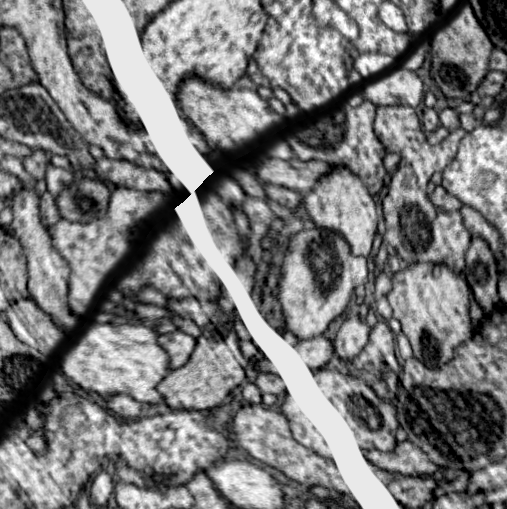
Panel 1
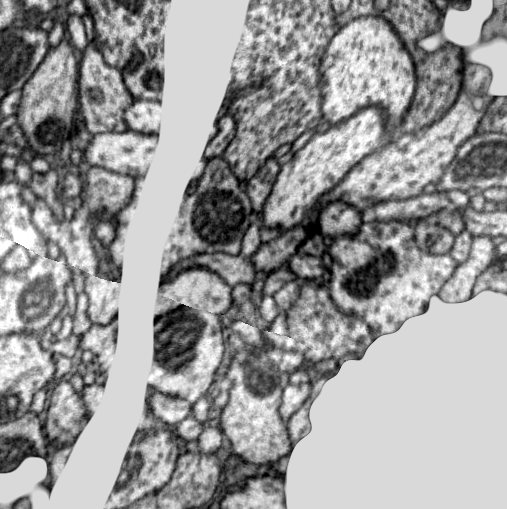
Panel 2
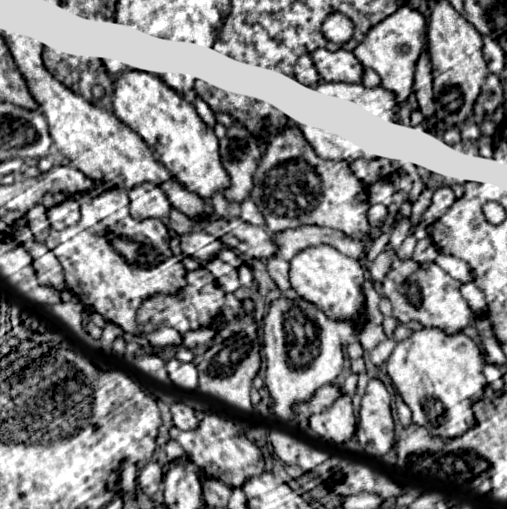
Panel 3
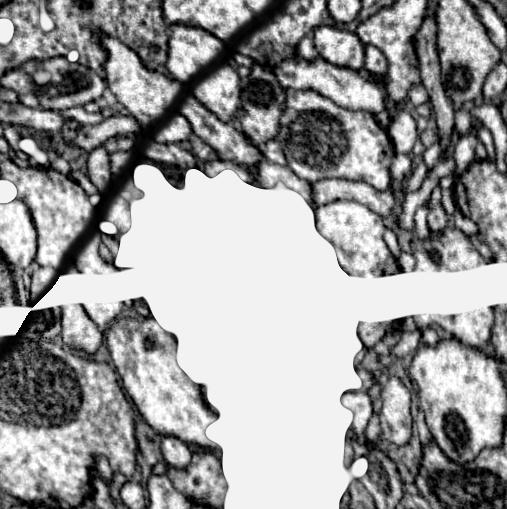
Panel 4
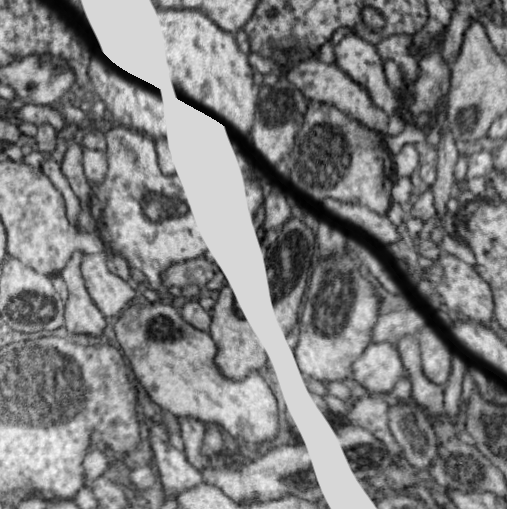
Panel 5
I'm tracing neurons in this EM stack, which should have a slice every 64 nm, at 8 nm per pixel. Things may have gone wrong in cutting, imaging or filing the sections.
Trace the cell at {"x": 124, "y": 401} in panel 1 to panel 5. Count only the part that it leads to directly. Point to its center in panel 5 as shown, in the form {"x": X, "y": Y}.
{"x": 193, "y": 432}

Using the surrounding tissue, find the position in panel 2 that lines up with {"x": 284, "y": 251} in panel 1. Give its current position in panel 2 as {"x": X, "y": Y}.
{"x": 220, "y": 321}

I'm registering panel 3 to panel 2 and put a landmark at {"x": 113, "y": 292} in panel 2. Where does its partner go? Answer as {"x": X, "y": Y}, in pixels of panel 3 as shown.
{"x": 330, "y": 282}

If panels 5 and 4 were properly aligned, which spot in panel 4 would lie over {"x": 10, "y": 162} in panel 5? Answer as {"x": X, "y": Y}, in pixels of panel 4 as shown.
{"x": 37, "y": 169}

